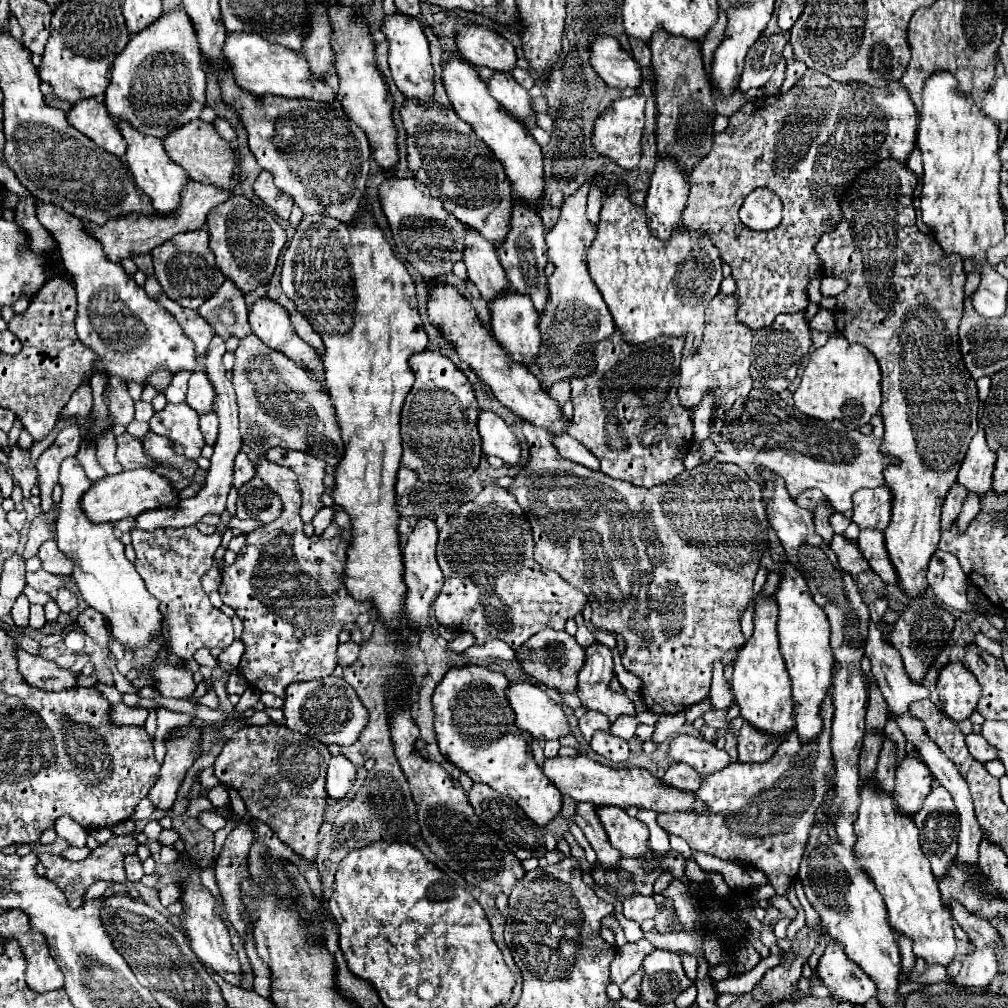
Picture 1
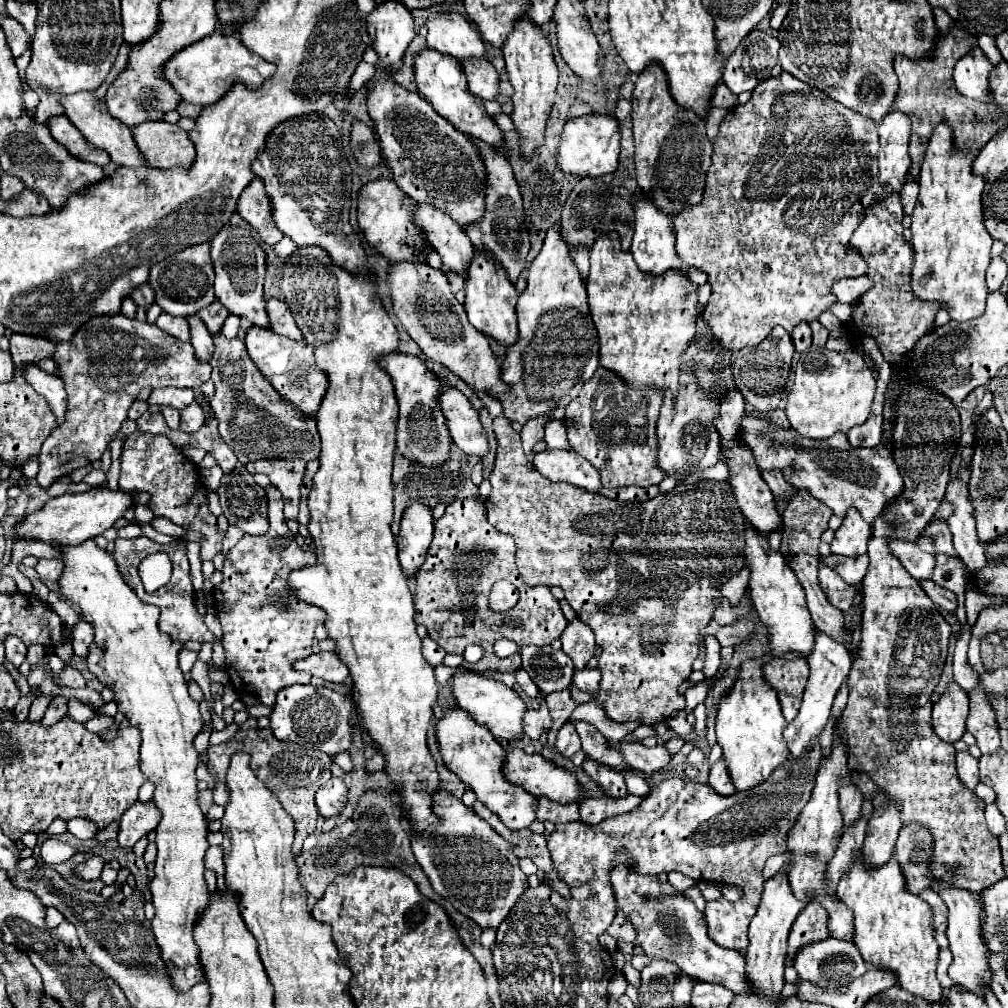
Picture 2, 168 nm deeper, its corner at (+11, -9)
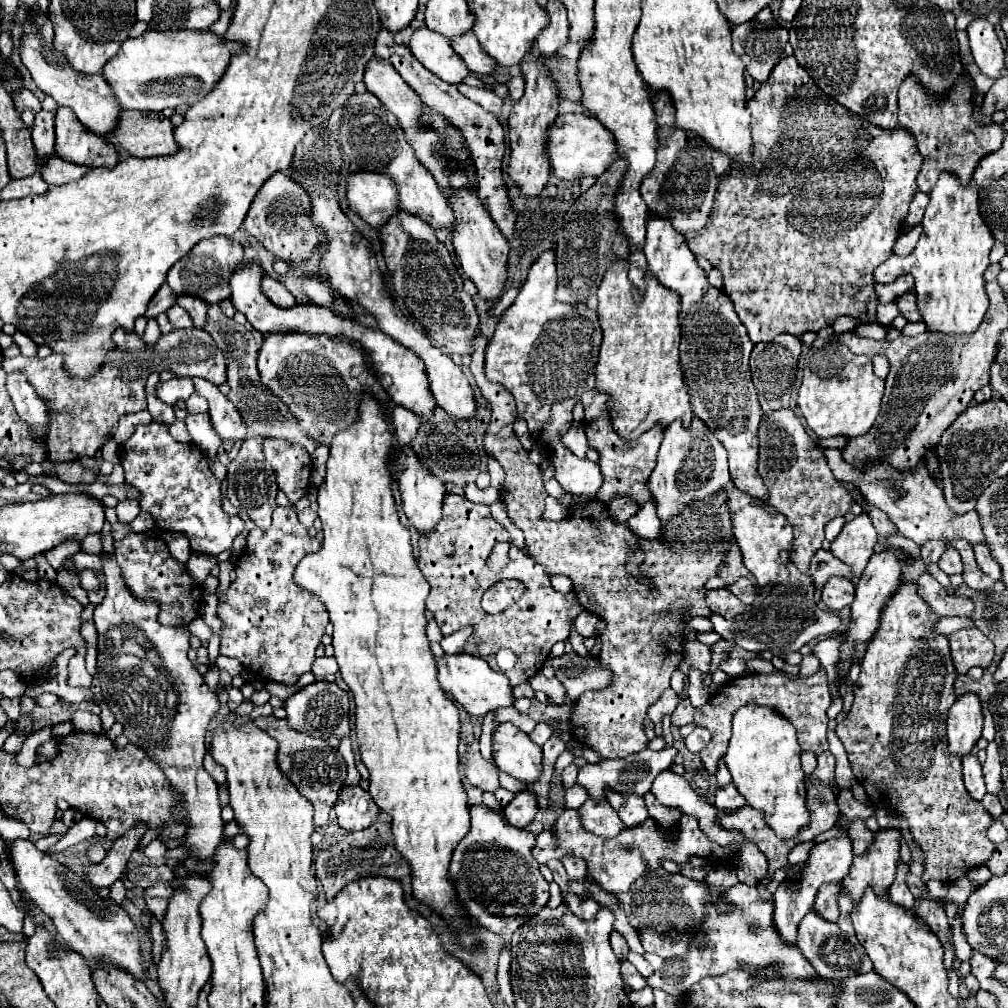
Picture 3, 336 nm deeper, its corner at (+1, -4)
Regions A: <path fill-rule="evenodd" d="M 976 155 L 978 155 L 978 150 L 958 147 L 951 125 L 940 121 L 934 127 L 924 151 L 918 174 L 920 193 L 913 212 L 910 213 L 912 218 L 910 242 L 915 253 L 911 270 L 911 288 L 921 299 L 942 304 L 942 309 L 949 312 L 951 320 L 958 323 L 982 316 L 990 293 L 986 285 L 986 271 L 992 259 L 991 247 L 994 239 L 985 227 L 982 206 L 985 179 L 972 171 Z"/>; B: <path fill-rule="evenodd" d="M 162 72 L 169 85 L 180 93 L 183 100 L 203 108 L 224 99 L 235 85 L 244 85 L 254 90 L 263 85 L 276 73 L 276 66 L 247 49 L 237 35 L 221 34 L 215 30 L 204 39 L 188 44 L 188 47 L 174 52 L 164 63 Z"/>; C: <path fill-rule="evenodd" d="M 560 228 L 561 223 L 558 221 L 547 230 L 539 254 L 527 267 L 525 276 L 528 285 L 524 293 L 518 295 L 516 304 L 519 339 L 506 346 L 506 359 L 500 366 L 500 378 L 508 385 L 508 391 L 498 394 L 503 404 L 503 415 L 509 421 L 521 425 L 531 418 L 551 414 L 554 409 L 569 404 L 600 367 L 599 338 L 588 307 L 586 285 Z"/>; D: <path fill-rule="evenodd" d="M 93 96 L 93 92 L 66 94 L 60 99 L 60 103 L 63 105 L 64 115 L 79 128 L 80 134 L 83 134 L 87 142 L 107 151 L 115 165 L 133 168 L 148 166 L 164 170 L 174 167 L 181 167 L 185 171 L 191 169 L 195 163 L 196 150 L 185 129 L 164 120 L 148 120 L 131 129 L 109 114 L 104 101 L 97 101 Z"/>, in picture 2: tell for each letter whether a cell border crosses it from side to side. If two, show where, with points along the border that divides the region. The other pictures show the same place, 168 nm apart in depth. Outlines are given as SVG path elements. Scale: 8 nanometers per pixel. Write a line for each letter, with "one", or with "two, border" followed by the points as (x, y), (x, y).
A: one
B: one
C: one
D: two, border (132, 129), (134, 142), (147, 165)

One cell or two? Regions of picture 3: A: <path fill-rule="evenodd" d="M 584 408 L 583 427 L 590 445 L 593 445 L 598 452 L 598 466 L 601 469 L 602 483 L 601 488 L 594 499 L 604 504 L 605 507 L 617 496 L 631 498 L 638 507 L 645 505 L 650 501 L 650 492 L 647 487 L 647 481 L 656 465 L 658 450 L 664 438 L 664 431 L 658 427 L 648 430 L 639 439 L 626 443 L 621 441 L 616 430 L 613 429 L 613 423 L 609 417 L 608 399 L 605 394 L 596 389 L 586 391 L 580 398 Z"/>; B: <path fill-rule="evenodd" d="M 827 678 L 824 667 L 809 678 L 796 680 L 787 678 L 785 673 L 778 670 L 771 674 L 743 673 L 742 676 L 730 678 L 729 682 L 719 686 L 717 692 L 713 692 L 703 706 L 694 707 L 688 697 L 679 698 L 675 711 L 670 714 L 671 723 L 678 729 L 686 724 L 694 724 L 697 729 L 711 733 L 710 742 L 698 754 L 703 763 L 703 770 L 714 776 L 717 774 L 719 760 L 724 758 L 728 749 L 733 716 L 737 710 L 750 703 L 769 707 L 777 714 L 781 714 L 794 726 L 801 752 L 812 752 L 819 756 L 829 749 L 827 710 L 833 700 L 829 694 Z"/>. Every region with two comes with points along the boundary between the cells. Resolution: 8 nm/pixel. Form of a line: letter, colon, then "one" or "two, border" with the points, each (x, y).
A: one
B: one

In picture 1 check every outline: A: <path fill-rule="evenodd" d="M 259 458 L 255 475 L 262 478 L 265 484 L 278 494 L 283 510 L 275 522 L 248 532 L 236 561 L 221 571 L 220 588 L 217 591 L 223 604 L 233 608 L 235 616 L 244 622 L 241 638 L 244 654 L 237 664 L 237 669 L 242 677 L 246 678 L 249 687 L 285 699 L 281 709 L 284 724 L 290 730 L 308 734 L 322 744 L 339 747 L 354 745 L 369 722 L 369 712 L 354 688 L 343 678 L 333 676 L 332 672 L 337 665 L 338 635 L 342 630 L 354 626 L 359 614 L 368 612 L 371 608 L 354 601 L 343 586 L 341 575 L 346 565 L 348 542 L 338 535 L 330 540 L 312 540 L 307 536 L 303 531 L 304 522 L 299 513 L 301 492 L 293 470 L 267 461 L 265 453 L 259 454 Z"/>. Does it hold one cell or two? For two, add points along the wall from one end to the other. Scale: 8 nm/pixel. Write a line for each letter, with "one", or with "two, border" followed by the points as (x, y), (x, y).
A: two, border (331, 675), (318, 679), (294, 681), (285, 690), (285, 698)

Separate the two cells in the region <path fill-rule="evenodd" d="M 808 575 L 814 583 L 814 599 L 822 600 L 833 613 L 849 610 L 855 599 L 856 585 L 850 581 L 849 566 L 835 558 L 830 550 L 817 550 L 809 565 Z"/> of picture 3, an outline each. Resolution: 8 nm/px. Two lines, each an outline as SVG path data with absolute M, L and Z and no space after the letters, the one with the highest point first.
M821 548L817 550L809 565L808 575L814 583L814 599L816 603L821 600L823 587L833 576L840 576L850 579L849 566L835 558L830 550Z
M833 576L825 583L821 600L833 613L843 613L849 610L855 599L856 585L850 579L840 576Z

